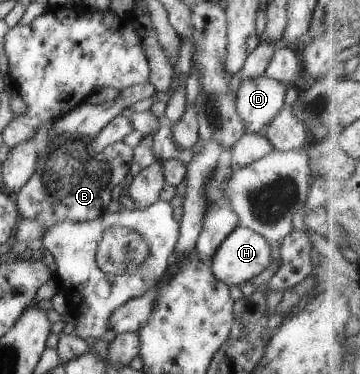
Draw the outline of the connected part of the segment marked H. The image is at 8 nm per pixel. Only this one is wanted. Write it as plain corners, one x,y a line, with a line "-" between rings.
237,225
220,242
208,261
212,275
229,288
238,286
240,283
248,282
254,276
259,276
260,271
266,269
271,263
270,243
261,235
254,233
251,229

